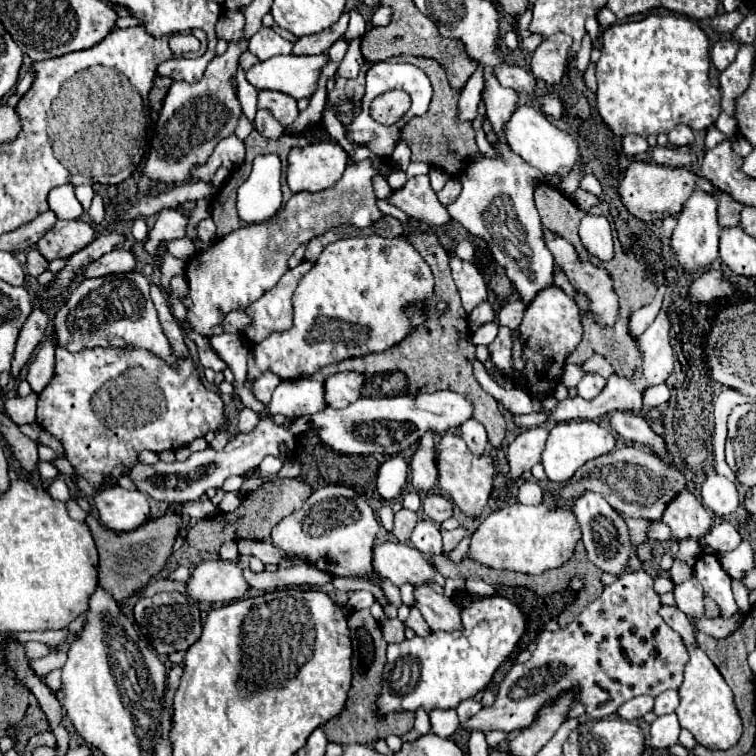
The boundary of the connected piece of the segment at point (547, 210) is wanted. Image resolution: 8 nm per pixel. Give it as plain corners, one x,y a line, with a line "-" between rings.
543,183
537,187
537,195
535,195
535,205
541,217
541,223
545,229
561,233
565,239
569,239
577,253
587,259
587,251
579,239
579,223
581,219
587,215
583,209
575,207
563,193
559,193
557,189
553,189
551,185

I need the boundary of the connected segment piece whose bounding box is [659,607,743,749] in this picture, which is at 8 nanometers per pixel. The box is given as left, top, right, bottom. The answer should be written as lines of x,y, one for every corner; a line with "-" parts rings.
661,607
659,615
665,619
665,623
677,631
691,655
687,667
685,667
685,681
679,687
679,697
681,697
681,705
677,707
677,717
683,729
691,731
691,735
697,739
699,745
707,747
707,749
731,749
737,745
737,741
741,739
743,733
743,723
733,699
733,693
729,689
729,685
725,683
725,679
721,677
721,673
715,669
715,665
709,661
709,657
699,649
697,641
695,641
695,627
689,621
689,617
685,617
685,613
681,613
677,607

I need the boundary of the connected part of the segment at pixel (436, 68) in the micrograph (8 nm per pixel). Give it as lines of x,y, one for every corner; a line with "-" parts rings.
405,55
405,63
413,63
421,71
427,73
427,77
431,79
431,85
433,85
433,99
431,99
431,105
429,105
429,109
427,109
425,115
413,117
411,121
407,121
399,129
399,139
409,145
409,149
411,149
411,161
421,161
421,163
427,163
427,165
435,165
435,167
443,169
449,175
461,173
461,169
467,165
469,155
479,153
479,149
477,149
471,121
459,123
455,119
459,91
451,91
451,87
447,83
445,69
437,61

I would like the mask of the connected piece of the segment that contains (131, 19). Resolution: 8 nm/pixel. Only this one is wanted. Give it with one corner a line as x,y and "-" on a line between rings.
114,5
113,8
117,9
117,13
119,13
119,19
117,19
117,27
133,27
133,25
139,25
141,21
135,17
135,15
131,15
129,13
129,9
125,9
125,7

